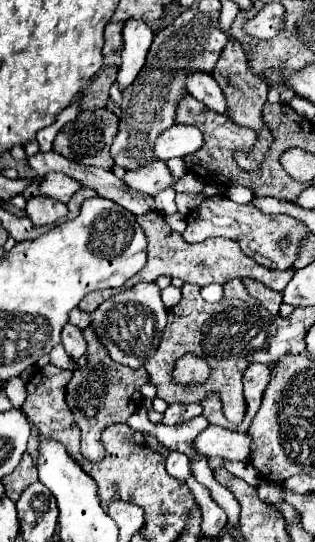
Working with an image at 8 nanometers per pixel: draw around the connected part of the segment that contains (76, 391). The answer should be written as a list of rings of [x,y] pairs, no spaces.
[[[88,326],[84,330],[86,340],[88,340],[88,364],[80,370],[74,372],[68,390],[66,390],[66,402],[74,414],[74,420],[78,428],[82,430],[82,454],[90,462],[100,462],[104,458],[104,446],[100,442],[100,434],[106,426],[110,424],[122,424],[132,416],[140,406],[142,406],[142,394],[140,386],[148,382],[148,372],[144,368],[128,368],[122,364],[116,364],[110,356],[108,350],[96,340],[96,334]]]

